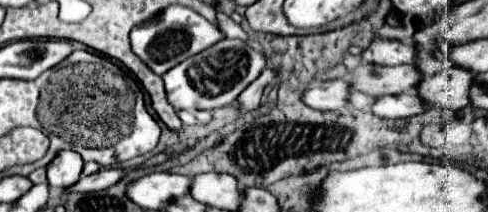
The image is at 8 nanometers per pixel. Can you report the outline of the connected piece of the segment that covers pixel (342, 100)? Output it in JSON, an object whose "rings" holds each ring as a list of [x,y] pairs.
{"rings":[[[326,80],[310,86],[302,94],[302,102],[312,110],[342,110],[348,102],[348,84],[346,80]]]}

